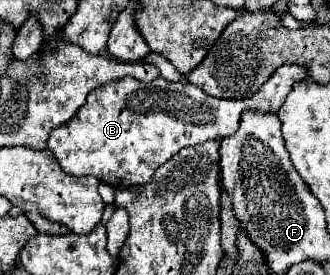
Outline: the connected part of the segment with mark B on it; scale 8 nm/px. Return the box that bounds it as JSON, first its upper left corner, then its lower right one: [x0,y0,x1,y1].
[48,64,306,190]

